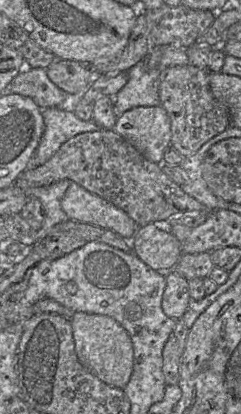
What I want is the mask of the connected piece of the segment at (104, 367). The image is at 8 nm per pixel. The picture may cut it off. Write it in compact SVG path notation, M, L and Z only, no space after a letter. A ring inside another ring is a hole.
M74 312L70 323L80 363L104 383L123 389L134 365L133 344L126 329L112 317L86 312Z

